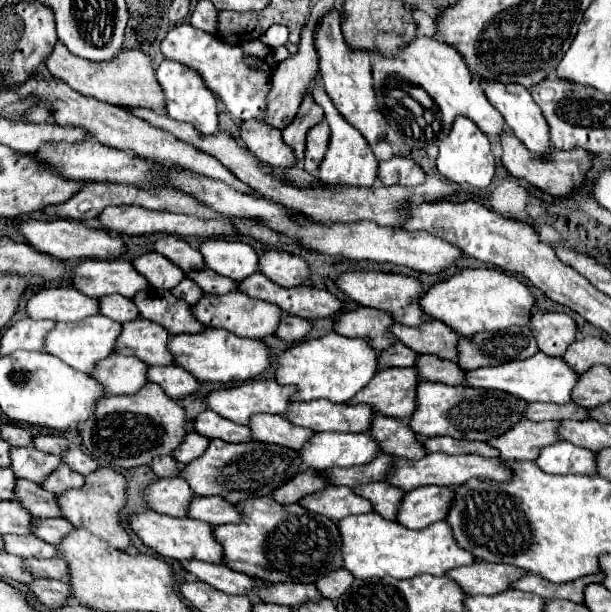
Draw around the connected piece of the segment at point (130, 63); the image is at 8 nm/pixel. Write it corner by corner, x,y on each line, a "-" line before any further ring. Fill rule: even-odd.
60,40
56,42
50,58
44,58
44,66
50,70
50,74
62,82
66,82
70,88
84,96
92,96
96,100
104,100
118,106
130,106
130,108
150,108
150,110
164,110
164,90
160,88
160,82
156,80
156,72
152,68
150,58
142,50
124,50
110,62
92,62
80,56
74,56

